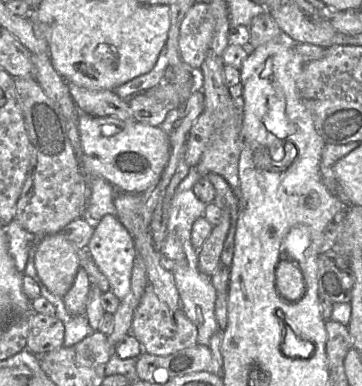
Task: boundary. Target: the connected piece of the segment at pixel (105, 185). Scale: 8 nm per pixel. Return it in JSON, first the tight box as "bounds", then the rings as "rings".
{"bounds":[84,176,117,223],"rings":[[[86,176],[89,180],[91,193],[88,207],[84,212],[84,219],[91,223],[91,221],[99,221],[106,214],[117,216],[114,205],[114,197],[117,191],[115,187],[101,177]]]}

